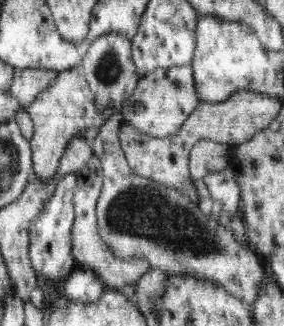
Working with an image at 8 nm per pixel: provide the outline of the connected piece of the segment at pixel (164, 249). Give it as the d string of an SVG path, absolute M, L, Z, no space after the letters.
M121 112L111 115L111 117L109 117L109 119L107 119L107 121L105 121L99 128L99 133L91 142L92 152L94 153L94 157L99 158L103 174L101 195L99 195L99 199L97 199L95 212L97 212L98 216L98 231L102 236L104 243L107 243L111 247L113 254L120 259L147 259L151 269L159 268L168 273L175 273L176 275L194 275L195 278L199 278L199 280L215 282L220 287L223 287L227 292L230 292L235 298L241 300L244 304L249 306L253 305L254 301L257 300L257 297L259 297L259 289L261 289L261 283L263 283L263 279L265 279L266 276L263 267L261 267L261 263L259 263L259 259L257 259L257 253L254 248L245 249L245 247L242 247L241 243L237 242L235 235L233 235L232 231L228 227L220 225L220 221L214 219L210 213L203 213L199 204L195 204L195 202L193 202L189 196L185 195L183 191L177 190L173 187L167 187L162 183L157 182L157 180L141 178L139 175L135 174L128 166L129 163L124 157L124 151L122 150L120 144L119 128L123 122L124 119L122 118Z

